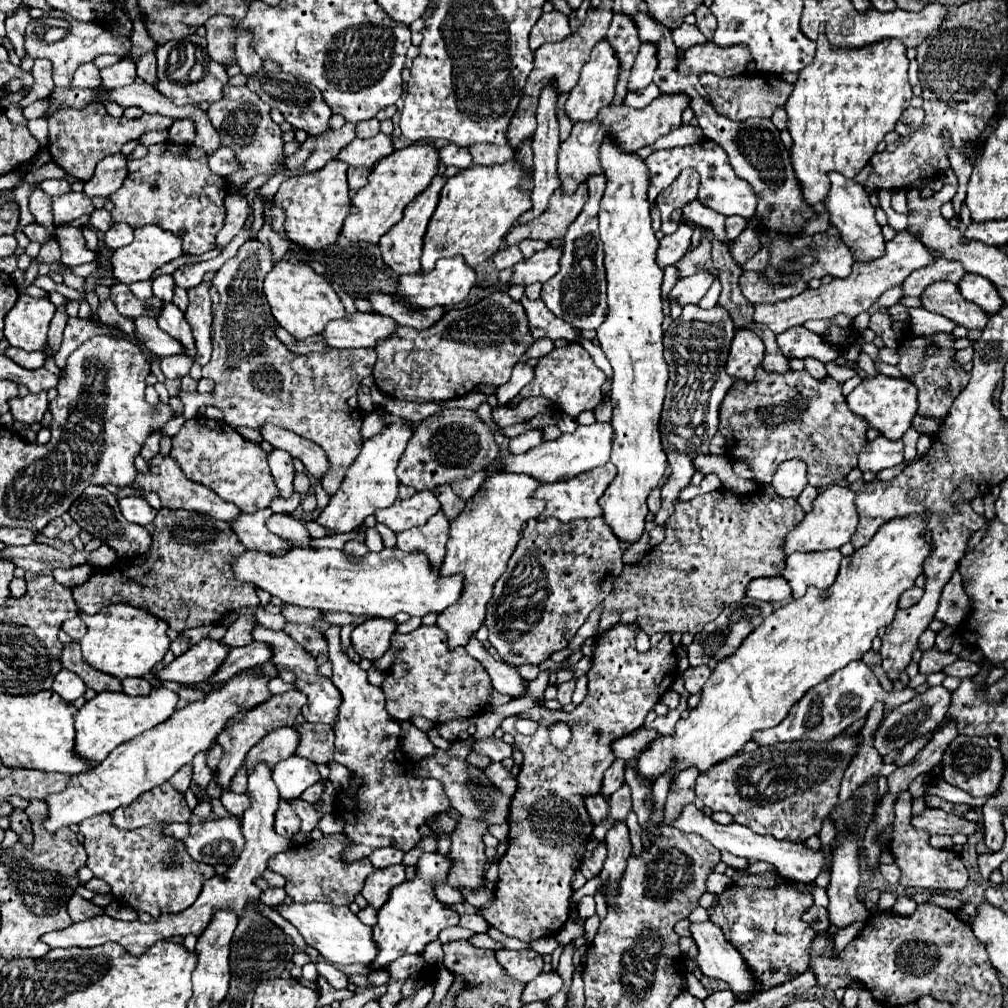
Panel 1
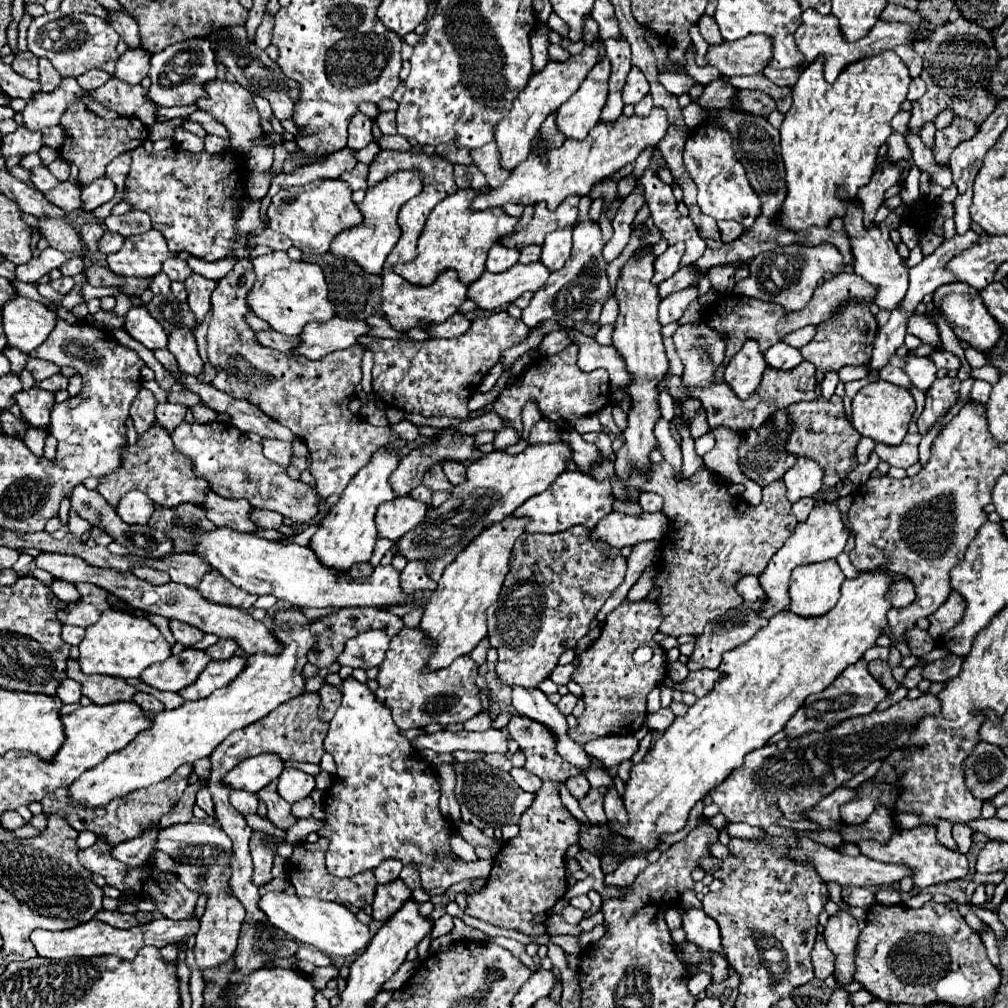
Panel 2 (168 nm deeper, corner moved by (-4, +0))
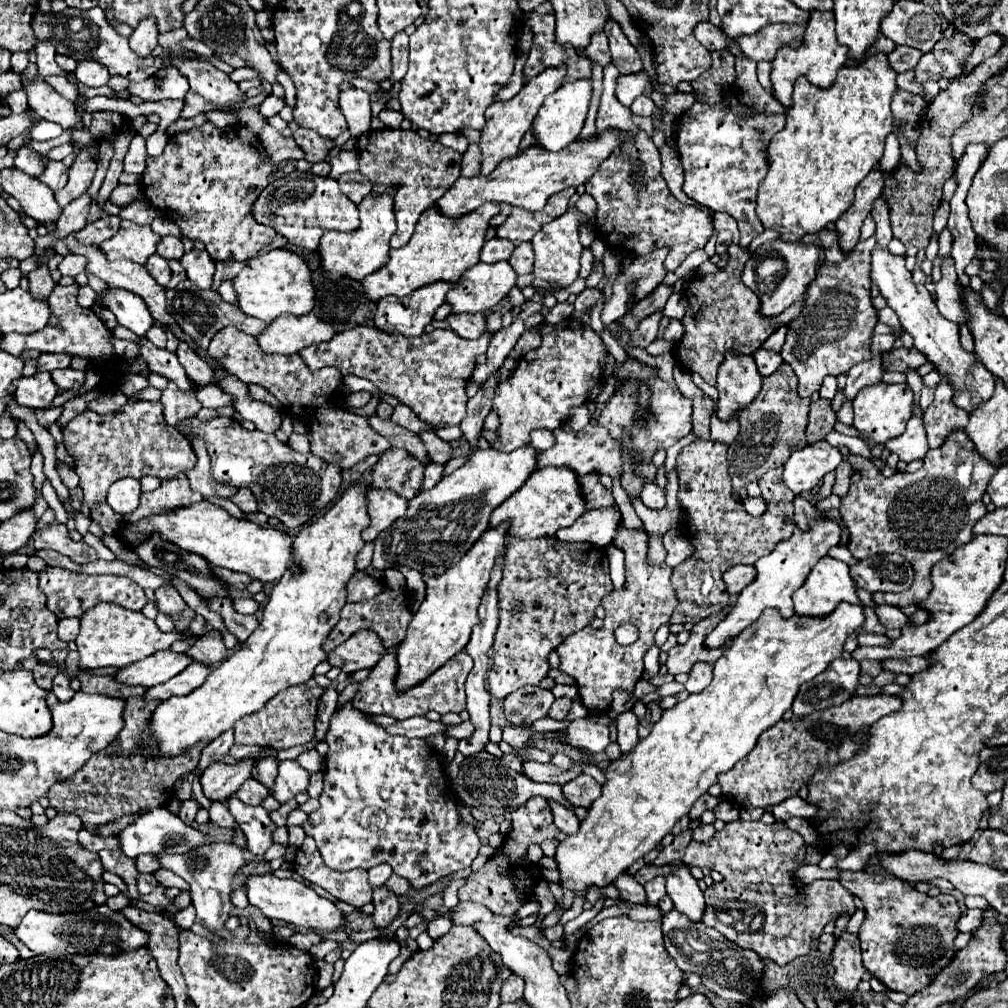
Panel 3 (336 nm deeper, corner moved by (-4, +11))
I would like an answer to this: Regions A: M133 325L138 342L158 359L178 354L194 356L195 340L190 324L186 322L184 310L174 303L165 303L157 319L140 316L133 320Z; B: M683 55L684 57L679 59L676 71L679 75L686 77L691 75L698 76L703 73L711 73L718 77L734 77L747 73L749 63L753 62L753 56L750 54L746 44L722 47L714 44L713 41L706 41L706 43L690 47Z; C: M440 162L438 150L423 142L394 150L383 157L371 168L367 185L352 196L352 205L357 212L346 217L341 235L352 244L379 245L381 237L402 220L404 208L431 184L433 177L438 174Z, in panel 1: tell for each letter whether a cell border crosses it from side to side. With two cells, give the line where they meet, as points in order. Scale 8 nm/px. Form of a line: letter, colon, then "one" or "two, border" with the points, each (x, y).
A: two, border (157, 319), (157, 324), (183, 347), (183, 353)
B: one
C: one

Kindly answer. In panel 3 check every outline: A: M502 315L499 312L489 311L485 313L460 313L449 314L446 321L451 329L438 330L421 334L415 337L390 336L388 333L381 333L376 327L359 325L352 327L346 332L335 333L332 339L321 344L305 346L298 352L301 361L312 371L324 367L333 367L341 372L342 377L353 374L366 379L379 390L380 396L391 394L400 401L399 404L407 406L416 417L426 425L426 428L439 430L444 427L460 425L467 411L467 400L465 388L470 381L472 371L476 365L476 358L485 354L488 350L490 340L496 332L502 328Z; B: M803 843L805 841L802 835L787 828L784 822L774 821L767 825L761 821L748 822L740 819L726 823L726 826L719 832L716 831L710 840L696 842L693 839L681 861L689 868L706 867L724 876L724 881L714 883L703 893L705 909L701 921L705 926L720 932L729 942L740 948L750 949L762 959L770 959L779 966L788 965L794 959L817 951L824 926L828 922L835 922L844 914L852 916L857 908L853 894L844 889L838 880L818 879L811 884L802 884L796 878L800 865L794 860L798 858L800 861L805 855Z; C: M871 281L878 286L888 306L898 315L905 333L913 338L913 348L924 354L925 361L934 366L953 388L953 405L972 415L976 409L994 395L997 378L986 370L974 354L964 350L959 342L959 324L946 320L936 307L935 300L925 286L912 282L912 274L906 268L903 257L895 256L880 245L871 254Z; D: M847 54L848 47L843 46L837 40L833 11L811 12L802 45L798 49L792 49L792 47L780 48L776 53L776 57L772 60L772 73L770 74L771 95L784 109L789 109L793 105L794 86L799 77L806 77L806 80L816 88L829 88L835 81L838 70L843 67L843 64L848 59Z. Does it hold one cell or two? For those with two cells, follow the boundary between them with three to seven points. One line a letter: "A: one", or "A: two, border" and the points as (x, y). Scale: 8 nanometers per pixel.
A: two, border (486, 314), (486, 331), (481, 336), (468, 339), (461, 337), (451, 329)
B: one
C: one
D: one

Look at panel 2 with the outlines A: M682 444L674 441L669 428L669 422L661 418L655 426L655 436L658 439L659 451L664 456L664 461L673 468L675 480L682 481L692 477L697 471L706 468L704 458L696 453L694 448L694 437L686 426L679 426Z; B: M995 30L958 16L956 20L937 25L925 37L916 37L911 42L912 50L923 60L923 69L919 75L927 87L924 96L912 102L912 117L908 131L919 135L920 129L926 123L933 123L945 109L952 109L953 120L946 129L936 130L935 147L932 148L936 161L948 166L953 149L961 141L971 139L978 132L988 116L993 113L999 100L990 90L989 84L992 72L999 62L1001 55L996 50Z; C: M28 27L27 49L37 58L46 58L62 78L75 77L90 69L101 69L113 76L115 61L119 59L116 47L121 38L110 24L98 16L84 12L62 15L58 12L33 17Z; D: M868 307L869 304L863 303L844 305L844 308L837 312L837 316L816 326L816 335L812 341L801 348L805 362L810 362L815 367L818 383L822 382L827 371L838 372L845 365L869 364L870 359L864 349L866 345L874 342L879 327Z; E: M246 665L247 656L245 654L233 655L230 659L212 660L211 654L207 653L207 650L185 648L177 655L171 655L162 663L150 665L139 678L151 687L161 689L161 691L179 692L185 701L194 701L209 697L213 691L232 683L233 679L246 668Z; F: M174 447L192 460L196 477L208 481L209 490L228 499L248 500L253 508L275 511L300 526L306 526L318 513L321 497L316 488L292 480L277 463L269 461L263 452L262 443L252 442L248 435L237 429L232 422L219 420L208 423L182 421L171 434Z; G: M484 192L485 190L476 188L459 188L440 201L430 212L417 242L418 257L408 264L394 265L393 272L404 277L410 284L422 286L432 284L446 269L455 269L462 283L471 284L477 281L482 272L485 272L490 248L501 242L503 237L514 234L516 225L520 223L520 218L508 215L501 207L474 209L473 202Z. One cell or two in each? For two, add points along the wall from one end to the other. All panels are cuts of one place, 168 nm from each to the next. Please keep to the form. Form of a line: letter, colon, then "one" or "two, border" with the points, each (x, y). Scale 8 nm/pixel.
A: two, border (679, 446), (682, 457), (680, 475), (684, 478)
B: two, border (953, 118), (964, 118), (978, 126)
C: one
D: one
E: two, border (212, 660), (198, 675), (196, 680), (178, 691)
F: one
G: one

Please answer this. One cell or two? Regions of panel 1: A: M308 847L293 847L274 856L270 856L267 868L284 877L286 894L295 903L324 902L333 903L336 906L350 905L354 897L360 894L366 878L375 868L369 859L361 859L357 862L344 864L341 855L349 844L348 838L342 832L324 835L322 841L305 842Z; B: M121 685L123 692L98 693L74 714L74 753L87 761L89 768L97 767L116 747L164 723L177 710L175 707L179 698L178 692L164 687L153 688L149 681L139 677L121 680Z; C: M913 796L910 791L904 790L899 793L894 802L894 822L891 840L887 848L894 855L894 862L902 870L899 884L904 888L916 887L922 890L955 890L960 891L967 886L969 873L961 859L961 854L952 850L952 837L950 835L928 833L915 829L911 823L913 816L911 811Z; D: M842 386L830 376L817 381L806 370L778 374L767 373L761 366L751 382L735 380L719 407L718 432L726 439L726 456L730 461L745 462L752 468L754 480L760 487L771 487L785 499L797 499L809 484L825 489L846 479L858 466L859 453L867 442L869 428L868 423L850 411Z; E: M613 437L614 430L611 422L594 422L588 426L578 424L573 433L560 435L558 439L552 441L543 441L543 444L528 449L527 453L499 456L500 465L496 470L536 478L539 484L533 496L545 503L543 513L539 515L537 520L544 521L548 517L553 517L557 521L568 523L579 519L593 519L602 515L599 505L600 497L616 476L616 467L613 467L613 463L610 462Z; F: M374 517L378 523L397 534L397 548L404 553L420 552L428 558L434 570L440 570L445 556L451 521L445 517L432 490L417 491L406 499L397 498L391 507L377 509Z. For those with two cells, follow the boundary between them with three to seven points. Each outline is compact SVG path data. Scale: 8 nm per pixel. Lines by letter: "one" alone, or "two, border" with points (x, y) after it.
A: one
B: two, border (152, 687), (146, 695), (131, 696), (122, 692)
C: two, border (931, 835), (928, 842), (932, 846), (951, 850)
D: two, border (809, 483), (806, 466), (795, 457), (784, 460), (775, 469), (770, 486)
E: two, border (609, 462), (579, 472), (565, 480), (539, 484)
F: two, border (441, 508), (423, 524), (403, 530), (397, 534)

